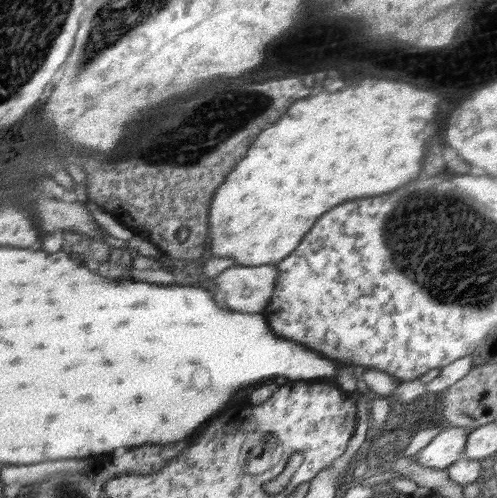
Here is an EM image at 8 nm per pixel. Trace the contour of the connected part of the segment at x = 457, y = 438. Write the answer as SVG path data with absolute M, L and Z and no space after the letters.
M445 425L426 447L417 452L414 462L435 469L447 469L450 465L455 465L463 458L470 435L467 431L470 429Z

